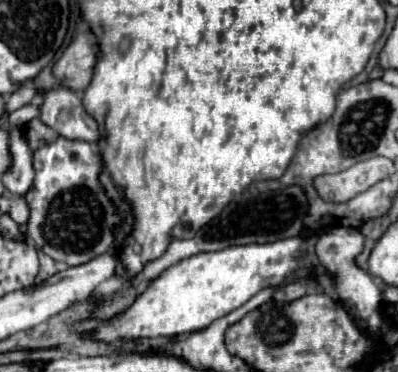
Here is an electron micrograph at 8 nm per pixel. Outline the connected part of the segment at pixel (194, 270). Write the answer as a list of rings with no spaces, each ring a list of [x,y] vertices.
[[[293,236],[267,244],[229,246],[217,252],[189,256],[155,278],[151,286],[137,296],[131,308],[113,320],[113,324],[119,328],[119,336],[129,340],[181,336],[203,330],[217,318],[243,306],[259,290],[281,284],[303,260],[303,242],[301,236]]]

